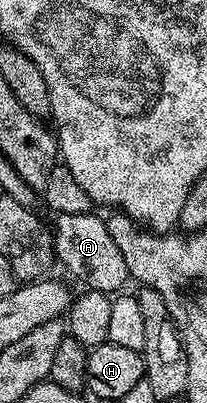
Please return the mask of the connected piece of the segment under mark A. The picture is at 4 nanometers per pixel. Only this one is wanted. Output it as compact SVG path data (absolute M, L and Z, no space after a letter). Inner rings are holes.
M90 211L82 213L64 213L58 215L52 223L54 236L54 254L59 264L66 266L70 275L75 275L82 287L92 291L118 293L128 283L130 274L128 265L124 265L124 256L116 246L116 241L108 234L108 225L103 216L94 215Z

